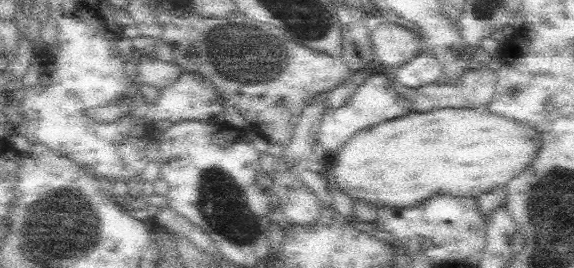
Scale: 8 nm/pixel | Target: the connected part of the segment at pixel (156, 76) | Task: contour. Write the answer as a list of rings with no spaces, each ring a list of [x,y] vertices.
[[[145,51],[142,52],[137,69],[138,79],[141,80],[143,87],[153,85],[161,93],[164,88],[176,83],[184,72],[183,67],[176,62],[166,62],[157,57],[150,57]]]

